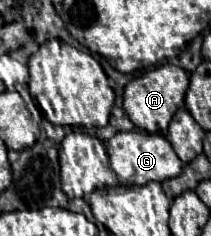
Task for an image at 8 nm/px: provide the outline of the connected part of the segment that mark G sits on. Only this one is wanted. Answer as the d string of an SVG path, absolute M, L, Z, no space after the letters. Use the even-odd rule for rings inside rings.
M117 132L111 140L105 142L111 168L115 170L119 184L123 186L143 186L147 182L163 182L175 178L183 170L183 162L173 152L171 144L161 134L147 132Z

